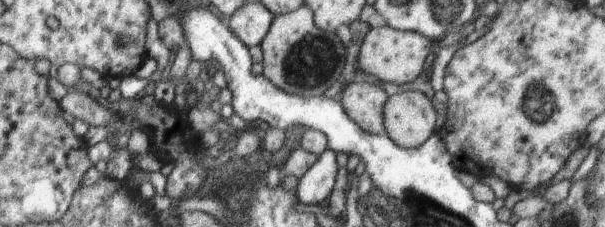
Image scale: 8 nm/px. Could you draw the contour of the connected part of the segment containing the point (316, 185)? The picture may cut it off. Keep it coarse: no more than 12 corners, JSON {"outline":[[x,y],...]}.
{"outline":[[326,148],[298,179],[300,205],[320,207],[336,176],[336,152]]}

